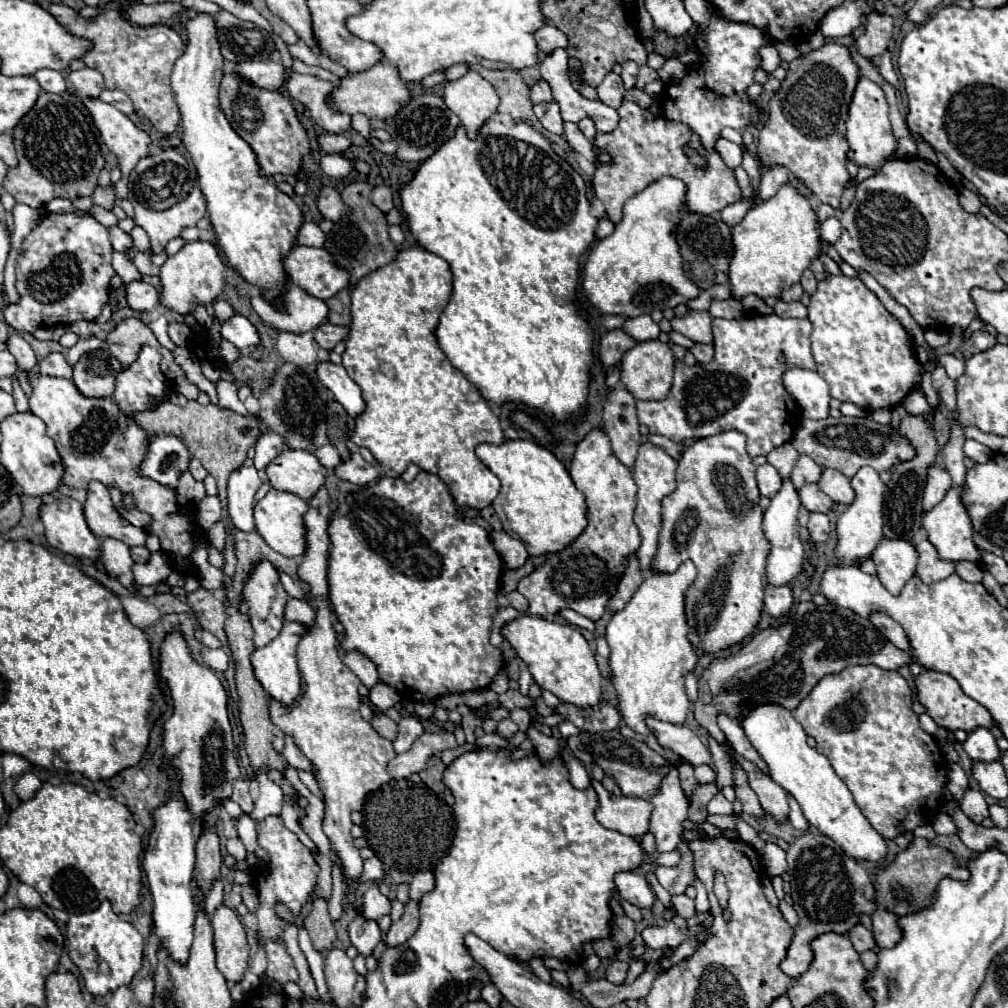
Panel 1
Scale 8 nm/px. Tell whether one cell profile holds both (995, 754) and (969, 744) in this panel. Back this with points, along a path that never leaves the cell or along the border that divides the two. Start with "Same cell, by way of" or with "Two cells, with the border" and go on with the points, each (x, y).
Same cell, by way of (972, 739)

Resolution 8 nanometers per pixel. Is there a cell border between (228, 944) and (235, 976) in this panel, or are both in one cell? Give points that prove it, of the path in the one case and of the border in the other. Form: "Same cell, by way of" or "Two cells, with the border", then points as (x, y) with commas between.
Same cell, by way of (231, 960)

